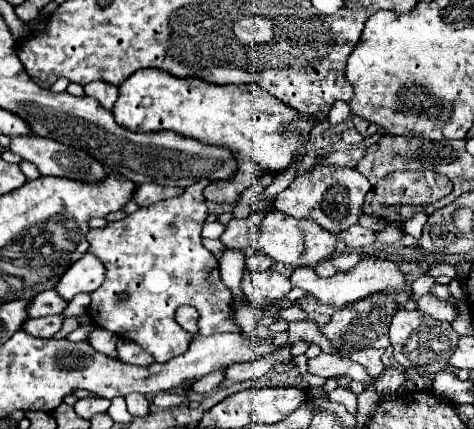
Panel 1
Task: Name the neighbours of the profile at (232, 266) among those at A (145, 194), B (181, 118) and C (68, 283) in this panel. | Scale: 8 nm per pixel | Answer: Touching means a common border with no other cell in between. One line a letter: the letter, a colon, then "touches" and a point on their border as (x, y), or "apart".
A: apart
B: apart
C: apart

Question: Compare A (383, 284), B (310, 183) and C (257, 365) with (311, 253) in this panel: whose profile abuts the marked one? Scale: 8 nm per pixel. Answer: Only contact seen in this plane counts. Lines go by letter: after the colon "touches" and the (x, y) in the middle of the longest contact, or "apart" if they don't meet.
A: touches (304, 266)
B: touches (305, 219)
C: apart

